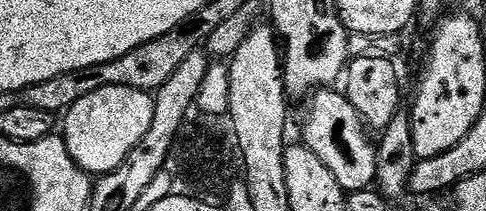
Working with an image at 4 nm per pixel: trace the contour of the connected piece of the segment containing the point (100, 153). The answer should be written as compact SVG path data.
M107 86L103 90L95 90L95 94L87 94L87 98L79 98L79 102L75 102L75 106L71 106L63 116L63 139L73 161L90 174L104 174L116 170L127 158L127 154L131 154L131 150L140 148L147 130L151 130L153 102L154 97L150 93L127 86Z

